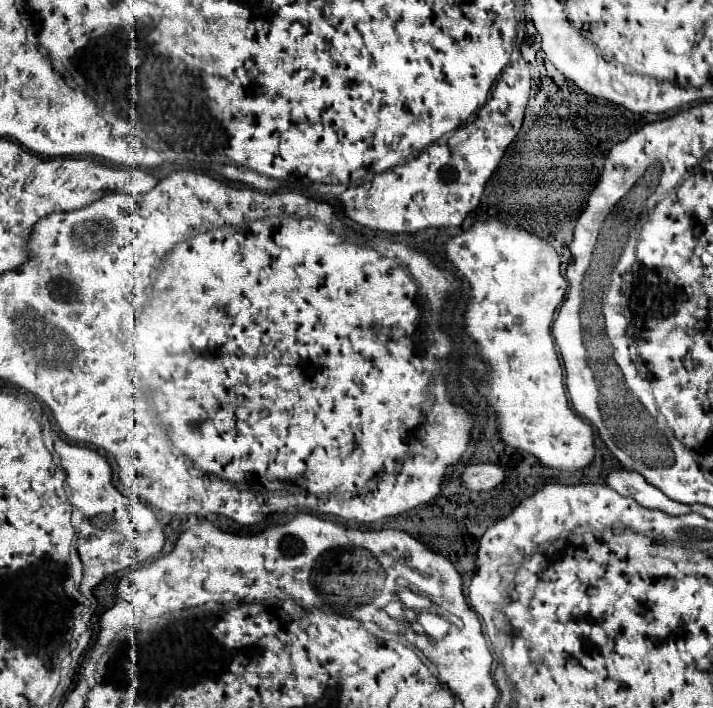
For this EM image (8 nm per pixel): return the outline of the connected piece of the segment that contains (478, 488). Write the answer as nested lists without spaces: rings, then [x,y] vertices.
[[[472,464],[466,466],[460,484],[474,492],[486,492],[504,480],[504,470],[500,464]]]

